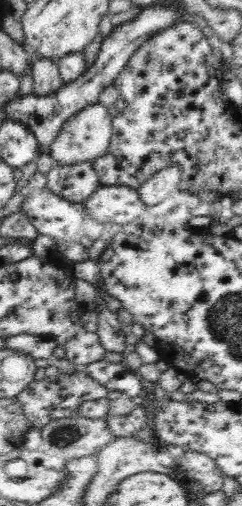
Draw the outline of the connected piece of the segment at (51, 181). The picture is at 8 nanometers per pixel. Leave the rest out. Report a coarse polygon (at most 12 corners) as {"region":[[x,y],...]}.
{"region":[[90,161],[49,162],[46,188],[81,201],[101,188]]}

